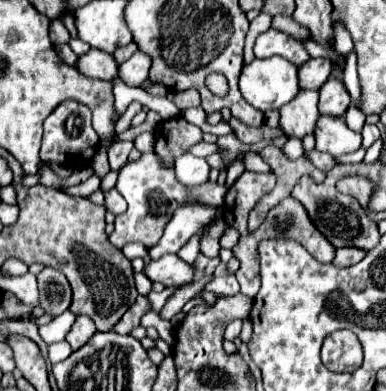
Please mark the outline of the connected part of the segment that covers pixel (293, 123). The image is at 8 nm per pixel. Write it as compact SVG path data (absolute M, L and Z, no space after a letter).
M301 90L289 104L285 104L285 108L281 108L279 128L287 138L305 138L307 134L313 134L319 120L317 100L319 92Z

